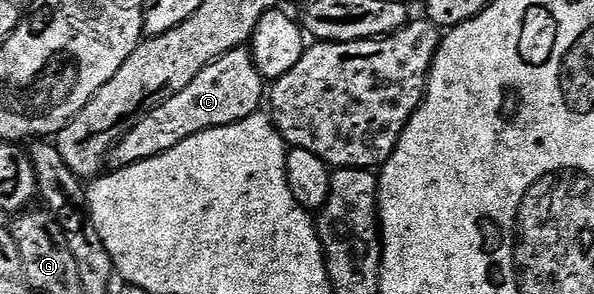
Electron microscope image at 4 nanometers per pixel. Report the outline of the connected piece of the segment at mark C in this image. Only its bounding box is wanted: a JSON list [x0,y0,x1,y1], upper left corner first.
[111,47,266,168]

